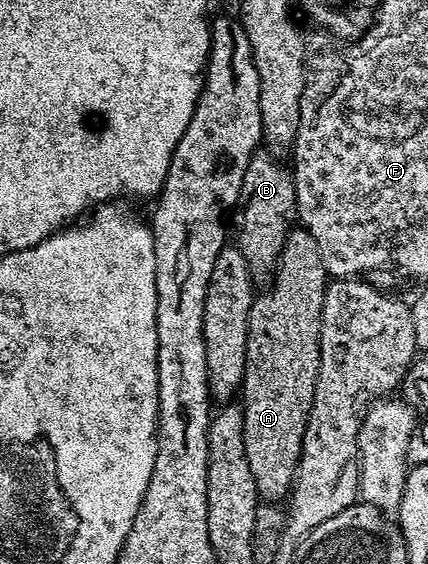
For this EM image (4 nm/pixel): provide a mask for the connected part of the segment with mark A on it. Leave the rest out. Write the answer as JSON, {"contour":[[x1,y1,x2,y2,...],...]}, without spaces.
{"contour":[[292,229,288,232,288,237,284,245,284,251,280,255,280,263,276,267,276,274,267,288,265,295,257,294,252,301,252,308,248,314,248,340,246,341,246,365,244,380,242,384,242,408,244,413,244,439,246,458,250,463,250,470,257,483,257,493,264,501,280,501,291,492,292,481,296,478,296,466,302,453,302,441,306,433,306,425,310,417,310,409,314,405,314,385,318,381,318,365,320,364,320,326,322,325,322,305,324,304,324,294,328,288,330,276,324,269,324,262,320,256,318,245,314,237,303,229]]}

